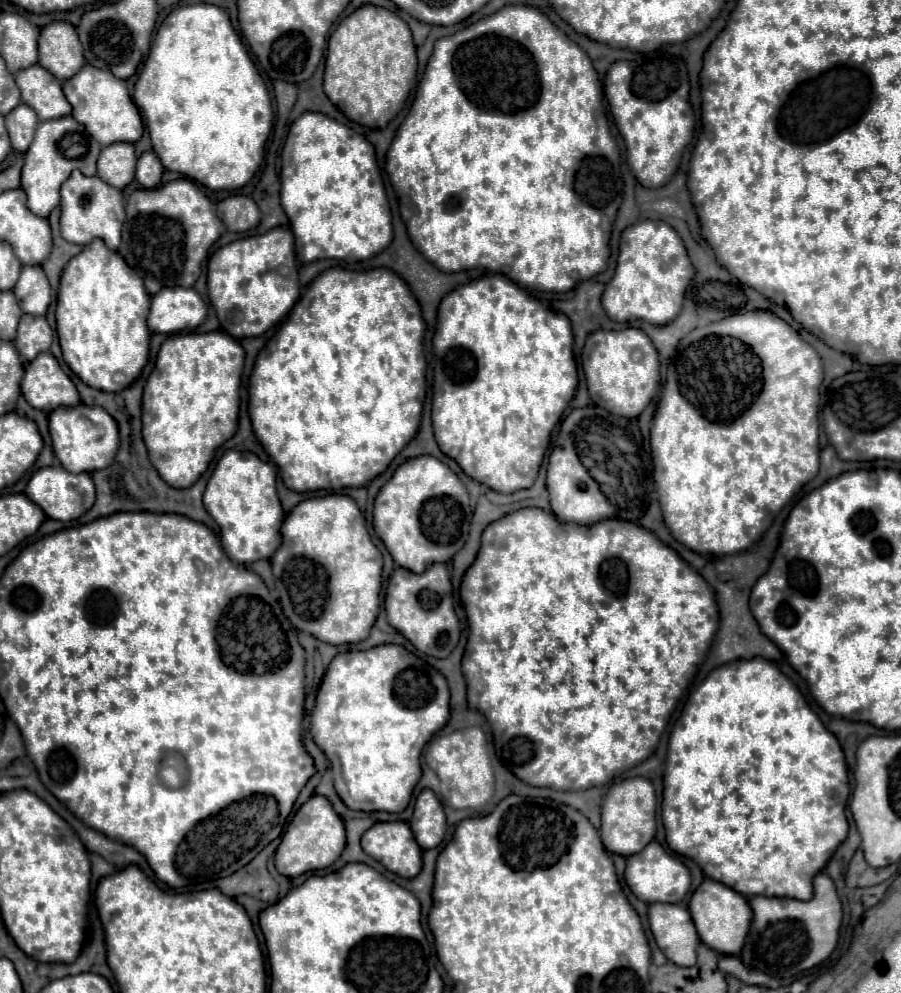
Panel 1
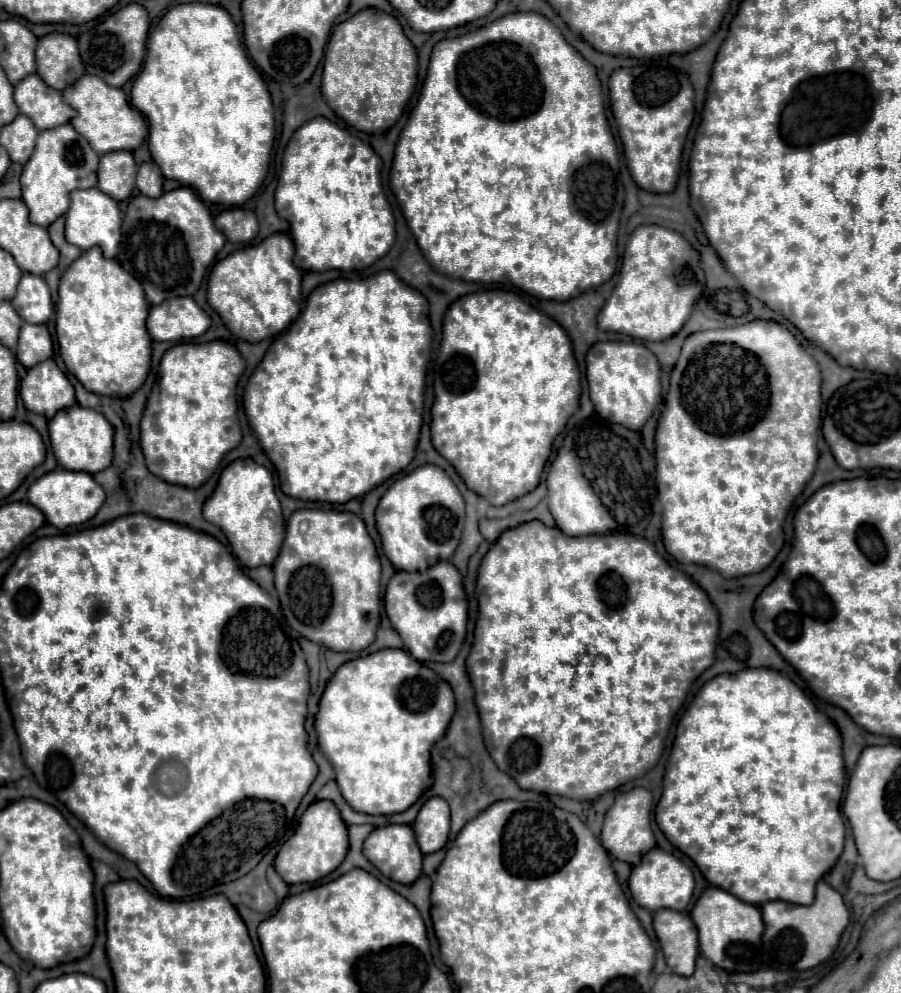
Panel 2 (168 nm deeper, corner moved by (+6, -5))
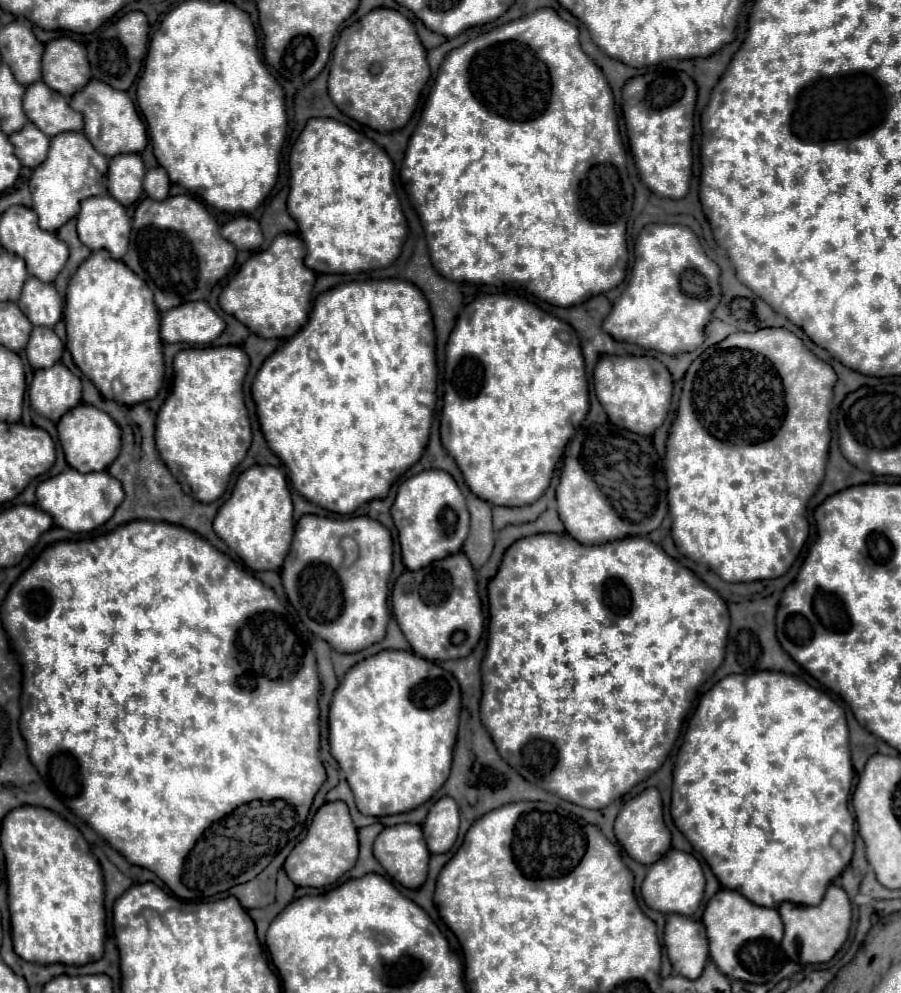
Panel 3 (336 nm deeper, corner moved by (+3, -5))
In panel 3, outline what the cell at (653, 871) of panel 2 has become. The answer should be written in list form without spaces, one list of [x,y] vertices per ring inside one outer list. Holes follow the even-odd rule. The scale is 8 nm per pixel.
[[[670,849],[660,861],[648,867],[646,879],[642,883],[642,899],[646,901],[648,907],[662,911],[662,913],[680,913],[680,915],[694,915],[696,909],[700,907],[700,901],[704,897],[704,873],[698,863],[698,859],[690,853]]]

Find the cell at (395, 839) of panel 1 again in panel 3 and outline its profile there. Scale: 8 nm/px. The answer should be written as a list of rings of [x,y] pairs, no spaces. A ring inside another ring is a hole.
[[[402,823],[402,825],[386,827],[374,843],[374,857],[380,861],[380,865],[388,871],[388,875],[394,881],[398,881],[400,885],[404,885],[408,889],[418,889],[426,881],[430,851],[426,849],[426,841],[422,837],[422,827],[420,825]]]

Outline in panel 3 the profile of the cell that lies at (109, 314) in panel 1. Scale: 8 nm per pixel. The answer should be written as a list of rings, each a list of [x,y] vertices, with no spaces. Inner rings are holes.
[[[104,249],[92,253],[72,275],[66,289],[66,309],[64,323],[68,333],[68,351],[72,353],[78,369],[96,385],[106,401],[116,401],[122,405],[136,405],[150,401],[158,395],[164,381],[164,355],[162,339],[158,337],[158,309],[150,287],[122,261],[116,261]]]

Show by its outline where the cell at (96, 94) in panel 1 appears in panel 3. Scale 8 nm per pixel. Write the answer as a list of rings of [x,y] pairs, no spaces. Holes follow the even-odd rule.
[[[92,79],[86,89],[76,93],[70,99],[70,107],[84,115],[84,133],[90,137],[90,143],[106,157],[114,157],[118,153],[142,153],[148,143],[146,125],[140,119],[132,99],[126,91],[118,91],[102,81]]]

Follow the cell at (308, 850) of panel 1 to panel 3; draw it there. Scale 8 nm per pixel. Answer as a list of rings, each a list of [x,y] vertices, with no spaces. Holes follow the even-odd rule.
[[[344,801],[324,803],[306,833],[306,837],[292,849],[284,863],[286,875],[300,887],[324,887],[336,883],[346,871],[356,865],[358,859],[358,833],[350,819]]]

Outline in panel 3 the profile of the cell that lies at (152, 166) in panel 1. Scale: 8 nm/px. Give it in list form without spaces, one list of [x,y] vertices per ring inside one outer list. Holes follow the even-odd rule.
[[[154,167],[146,173],[144,177],[144,191],[150,199],[162,201],[168,197],[168,189],[170,189],[170,179],[166,177],[166,171],[162,167]]]

